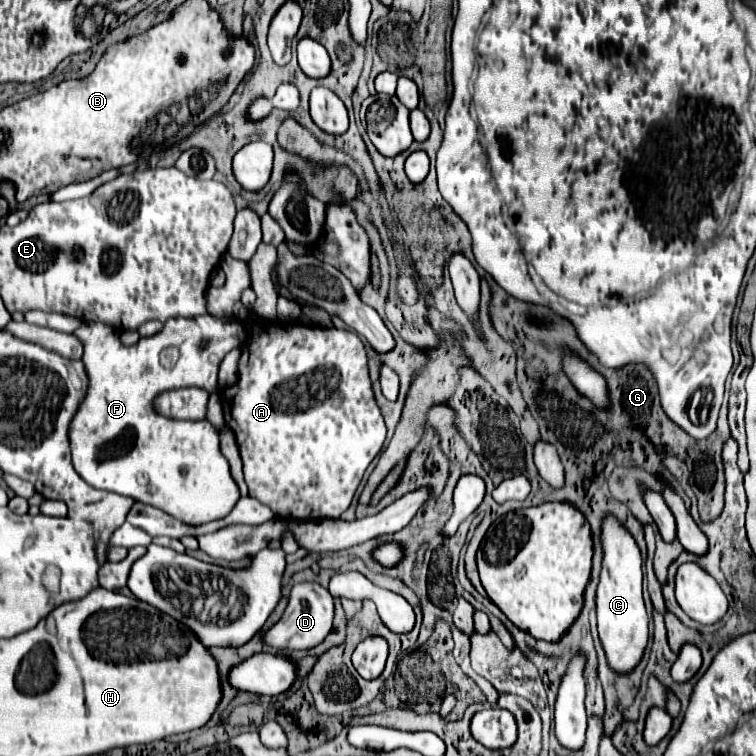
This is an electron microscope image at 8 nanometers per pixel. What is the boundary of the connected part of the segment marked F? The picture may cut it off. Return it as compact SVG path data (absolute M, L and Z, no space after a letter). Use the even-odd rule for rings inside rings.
M210 314L198 318L170 318L164 330L140 338L134 346L124 346L118 332L102 322L82 322L74 336L84 344L84 358L88 372L88 394L80 404L70 424L72 464L82 480L94 488L130 496L138 502L152 504L186 524L202 524L224 518L236 506L240 490L232 480L228 460L220 452L218 430L206 422L170 420L154 412L152 400L156 394L174 388L204 388L208 392L218 388L218 366L222 358L242 344L246 332L234 318L214 318Z

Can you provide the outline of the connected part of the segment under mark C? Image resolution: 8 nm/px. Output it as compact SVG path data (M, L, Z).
M606 514L602 520L602 572L596 590L596 610L598 610L598 632L602 646L606 650L606 658L612 670L616 672L630 672L642 658L646 642L648 642L648 614L642 598L642 556L640 548L634 542L632 534L622 526L622 522L614 514Z

